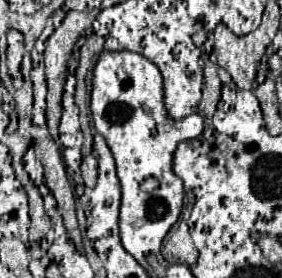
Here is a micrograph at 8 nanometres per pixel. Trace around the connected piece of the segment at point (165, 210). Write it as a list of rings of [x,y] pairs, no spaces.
[[[102,51],[94,65],[92,79],[92,95],[90,95],[90,111],[94,129],[106,139],[114,159],[116,171],[122,187],[122,203],[120,217],[122,221],[166,221],[168,229],[178,221],[182,211],[182,181],[172,171],[172,153],[176,149],[176,141],[180,141],[180,131],[176,131],[174,123],[166,117],[164,109],[164,87],[162,73],[158,67],[148,61],[140,53],[132,51]]]

